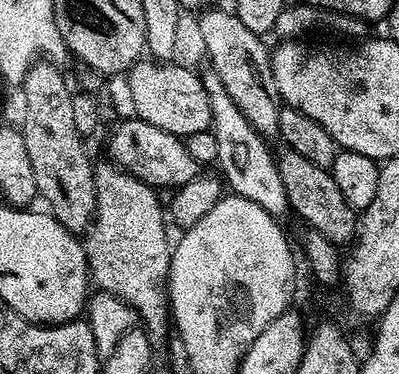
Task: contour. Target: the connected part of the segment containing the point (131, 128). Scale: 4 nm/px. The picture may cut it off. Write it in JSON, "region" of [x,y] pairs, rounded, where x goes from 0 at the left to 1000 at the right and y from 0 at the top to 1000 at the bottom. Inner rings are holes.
{"region":[[[341,313],[321,316],[288,332],[273,361],[271,422],[291,444],[386,505],[441,505],[499,468],[499,439],[469,409],[456,364],[388,345],[388,334]]]}

